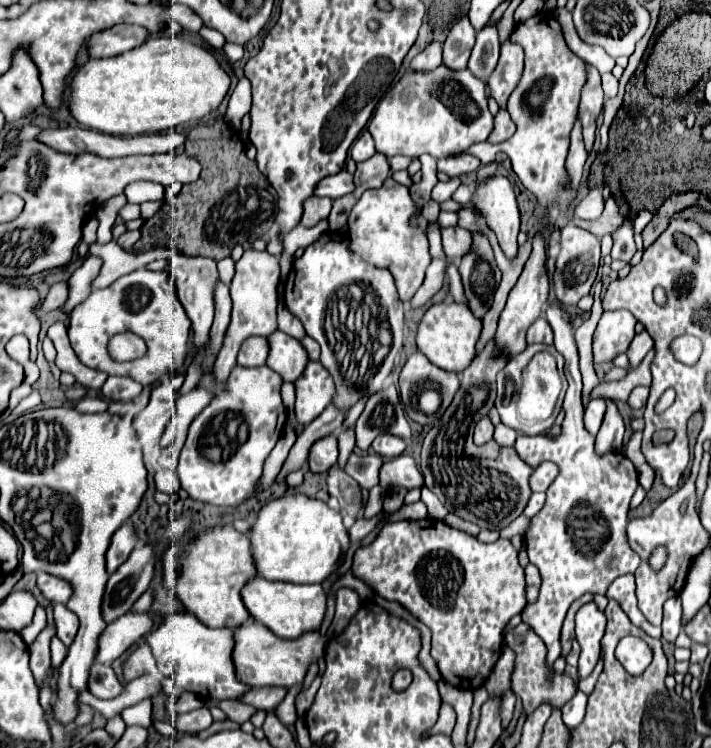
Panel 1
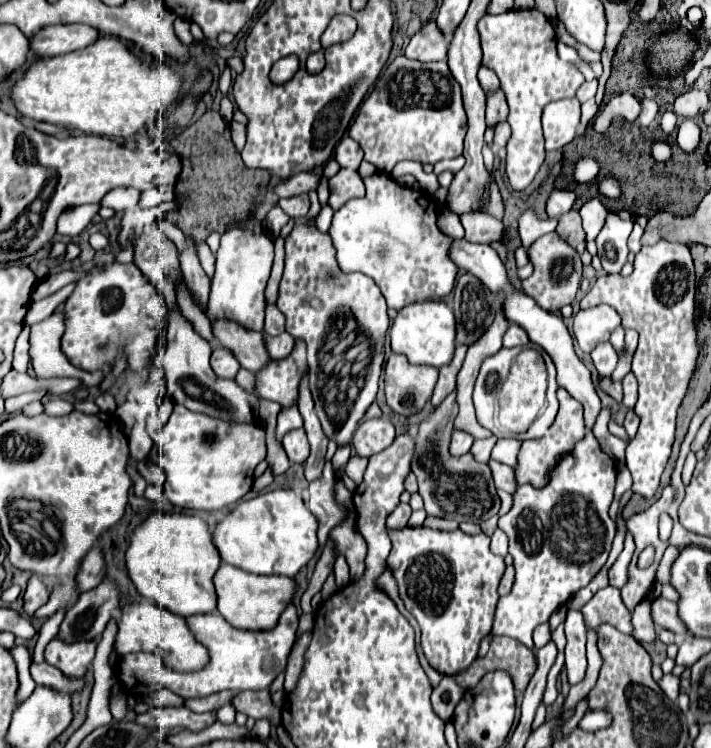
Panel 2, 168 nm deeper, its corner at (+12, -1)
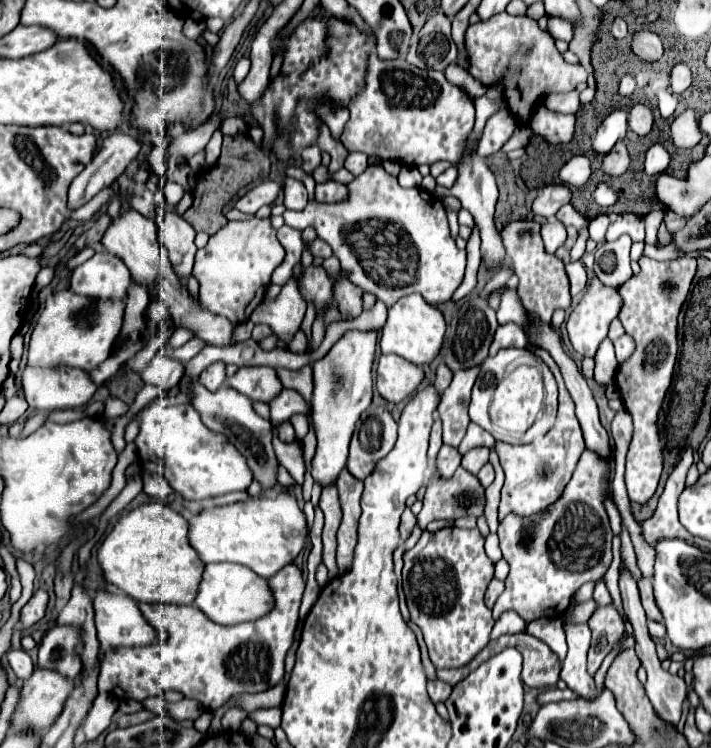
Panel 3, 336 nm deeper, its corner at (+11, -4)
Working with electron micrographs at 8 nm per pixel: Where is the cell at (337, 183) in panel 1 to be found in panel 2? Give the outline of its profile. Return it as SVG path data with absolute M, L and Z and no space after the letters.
M300 172L296 176L290 176L288 180L280 182L274 186L274 192L278 194L278 198L290 198L290 196L298 196L298 194L306 194L310 190L316 190L320 176L310 174L310 172Z

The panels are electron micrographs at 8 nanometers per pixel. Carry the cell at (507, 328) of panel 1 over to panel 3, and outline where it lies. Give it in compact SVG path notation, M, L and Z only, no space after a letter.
M469 367L469 371L457 371L451 385L441 395L439 417L443 419L443 443L447 445L457 447L471 423L467 407L479 369L481 367Z

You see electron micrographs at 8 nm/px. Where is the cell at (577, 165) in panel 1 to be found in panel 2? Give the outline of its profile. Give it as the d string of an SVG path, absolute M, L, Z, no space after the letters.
M526 210L520 216L520 238L522 238L522 246L528 248L540 236L554 232L556 226L558 226L558 220L552 220L552 218L538 220L536 214L534 214L534 210Z

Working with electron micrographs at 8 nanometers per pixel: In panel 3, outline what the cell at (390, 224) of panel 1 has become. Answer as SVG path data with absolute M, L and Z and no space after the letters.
M367 167L349 185L349 199L343 203L309 203L303 211L285 211L285 225L305 229L313 225L327 241L341 263L347 279L373 293L387 307L397 299L419 293L431 305L453 297L465 275L465 251L455 245L449 233L443 203L425 189L403 189L383 167Z

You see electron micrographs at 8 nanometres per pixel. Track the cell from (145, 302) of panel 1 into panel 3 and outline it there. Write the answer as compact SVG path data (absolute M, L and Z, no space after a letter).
M95 253L79 265L71 277L71 291L99 301L125 301L133 281L121 259L109 253Z

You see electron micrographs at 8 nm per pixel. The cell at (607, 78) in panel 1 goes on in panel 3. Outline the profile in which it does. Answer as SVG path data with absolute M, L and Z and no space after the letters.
M569 91L569 93L555 93L549 95L543 101L549 109L553 111L561 111L561 113L577 113L581 109L581 101L579 101L579 91Z

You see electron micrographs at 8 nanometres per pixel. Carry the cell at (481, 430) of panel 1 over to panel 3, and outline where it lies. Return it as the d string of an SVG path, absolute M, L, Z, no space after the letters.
M443 445L437 455L437 471L441 473L441 477L451 477L455 473L455 469L459 467L459 463L461 463L459 449Z

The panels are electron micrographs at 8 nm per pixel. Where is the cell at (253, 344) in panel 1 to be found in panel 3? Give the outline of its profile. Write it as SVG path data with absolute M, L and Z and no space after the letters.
M217 361L217 363L209 365L199 377L201 377L199 381L201 381L209 391L217 391L217 389L225 383L225 379L227 379L227 375L225 375L225 363L223 363L223 361Z

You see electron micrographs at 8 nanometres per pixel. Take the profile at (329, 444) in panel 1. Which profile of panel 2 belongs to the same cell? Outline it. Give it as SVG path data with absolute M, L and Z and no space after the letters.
M304 428L298 430L290 430L284 438L282 438L282 446L288 452L288 458L296 464L304 464L308 458L308 438Z

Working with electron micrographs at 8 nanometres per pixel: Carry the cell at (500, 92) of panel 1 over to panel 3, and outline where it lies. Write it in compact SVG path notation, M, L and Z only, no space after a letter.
M501 109L495 115L491 115L487 125L485 125L483 137L479 141L477 155L487 159L489 155L497 153L503 147L503 143L511 137L515 127L517 127L517 119L509 109Z

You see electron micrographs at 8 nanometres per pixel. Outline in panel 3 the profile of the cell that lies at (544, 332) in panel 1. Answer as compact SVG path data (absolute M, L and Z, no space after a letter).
M515 323L499 325L499 329L493 337L489 355L495 355L499 349L505 349L505 347L525 347L525 343L527 341L525 341L525 333L521 327L517 327Z

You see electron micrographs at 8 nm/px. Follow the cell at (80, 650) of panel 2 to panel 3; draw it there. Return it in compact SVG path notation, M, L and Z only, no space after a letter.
M37 667L33 677L23 683L21 701L13 715L11 729L47 731L63 711L65 699L73 691L73 679L59 671Z

